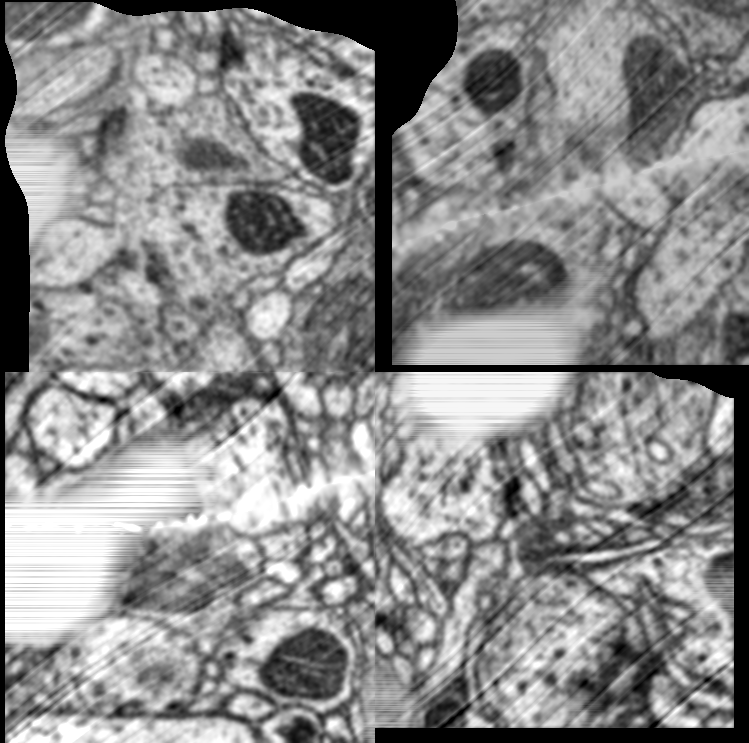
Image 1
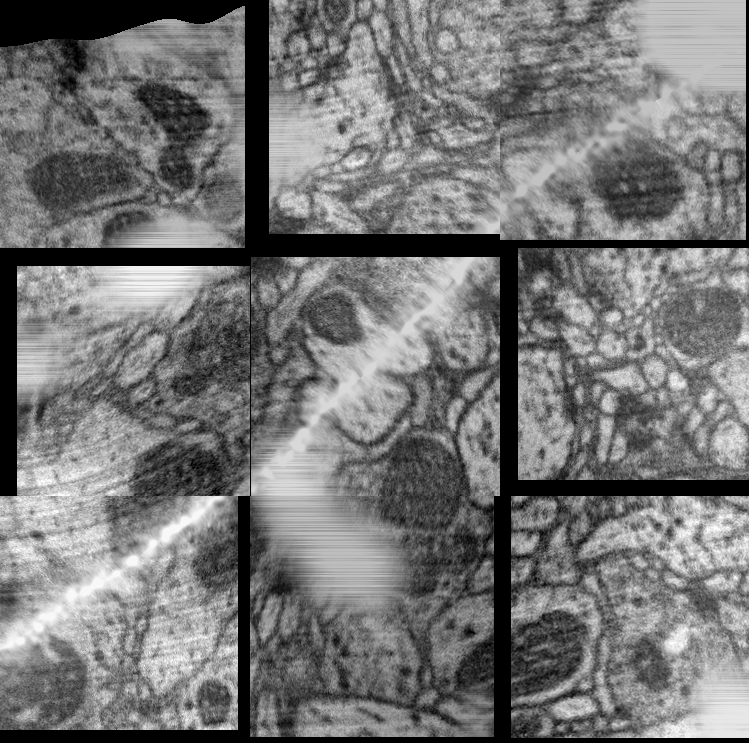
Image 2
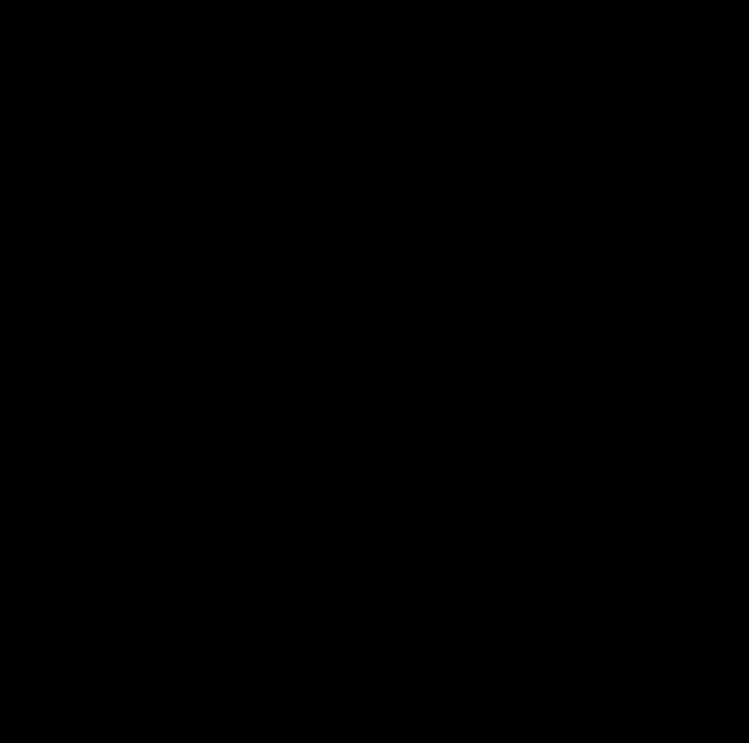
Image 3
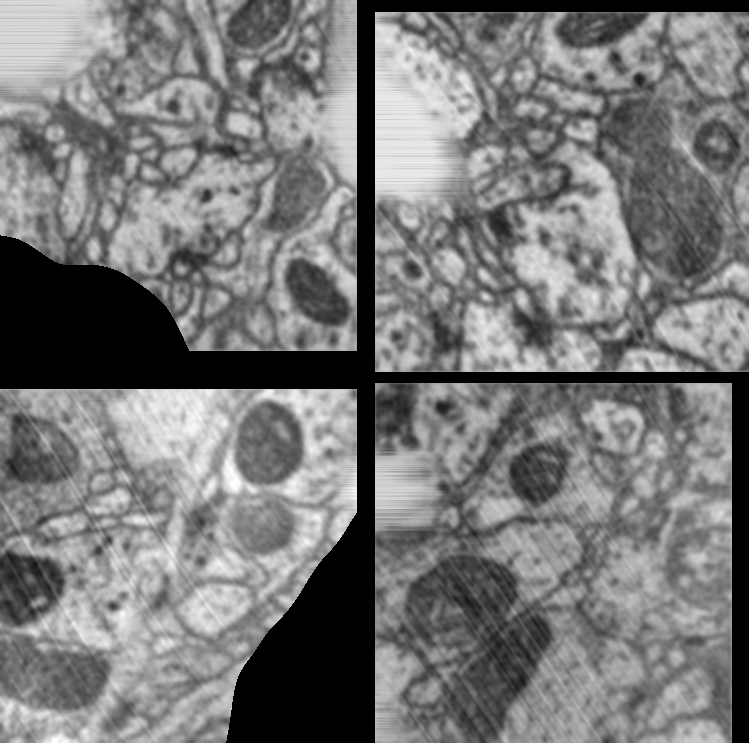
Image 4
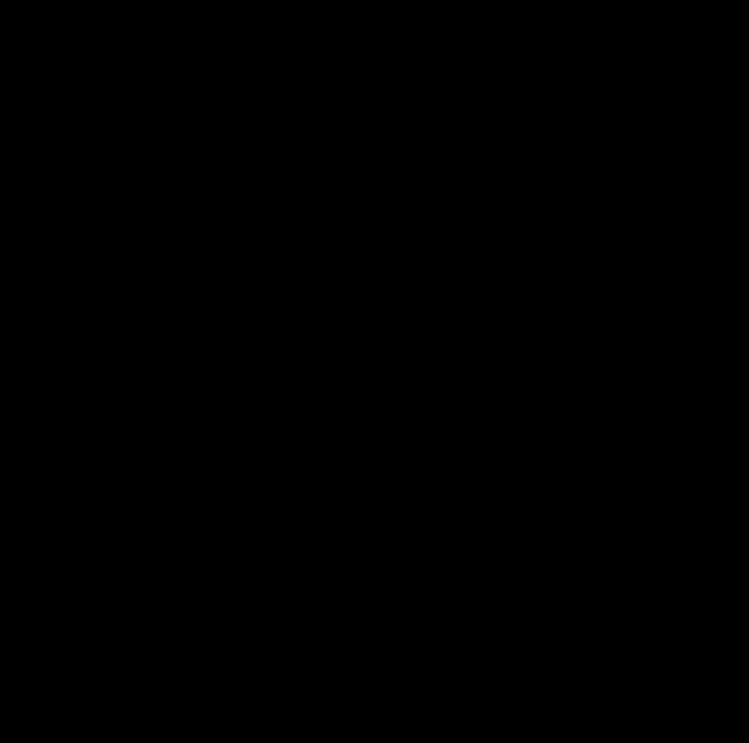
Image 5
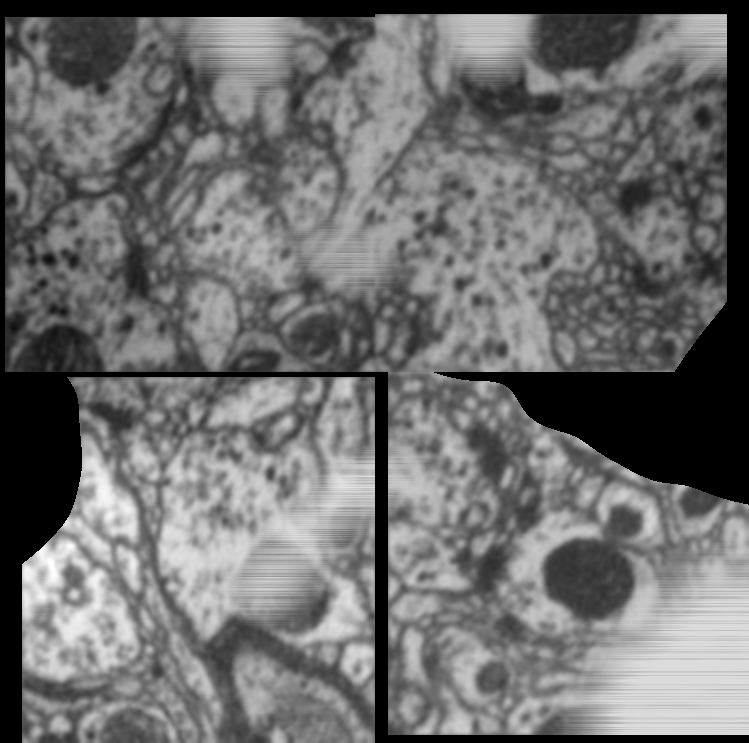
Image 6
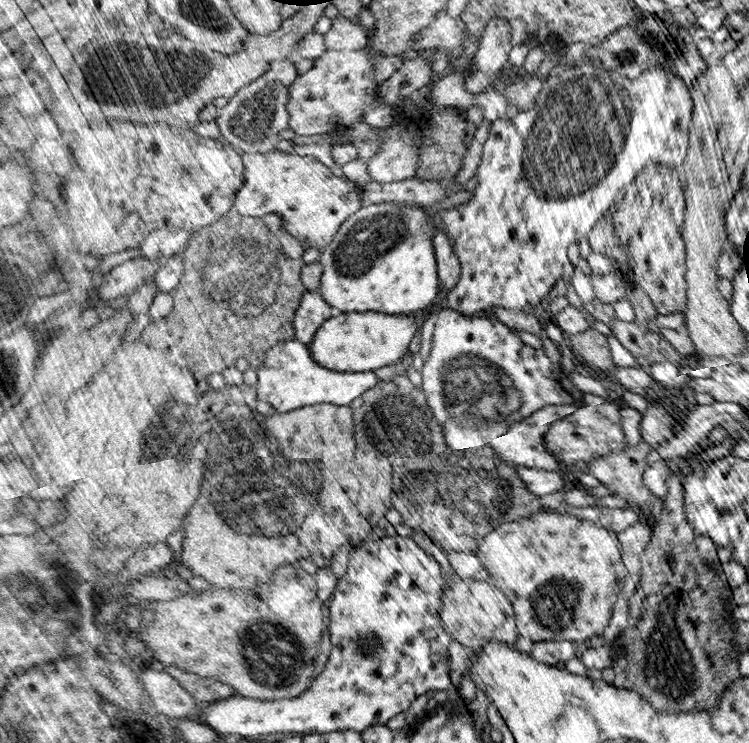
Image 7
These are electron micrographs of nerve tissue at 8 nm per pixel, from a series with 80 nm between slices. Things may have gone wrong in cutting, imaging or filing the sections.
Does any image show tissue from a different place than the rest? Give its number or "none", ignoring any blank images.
6

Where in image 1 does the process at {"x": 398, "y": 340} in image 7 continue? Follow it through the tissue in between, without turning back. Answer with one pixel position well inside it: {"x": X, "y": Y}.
{"x": 66, "y": 427}

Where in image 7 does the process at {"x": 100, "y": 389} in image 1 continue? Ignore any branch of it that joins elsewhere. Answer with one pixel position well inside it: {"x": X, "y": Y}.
{"x": 382, "y": 263}

